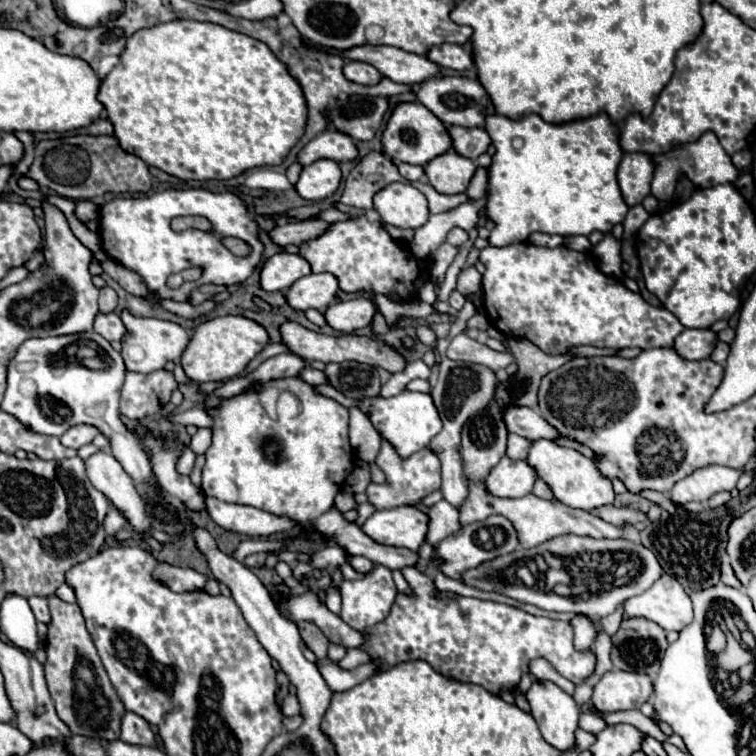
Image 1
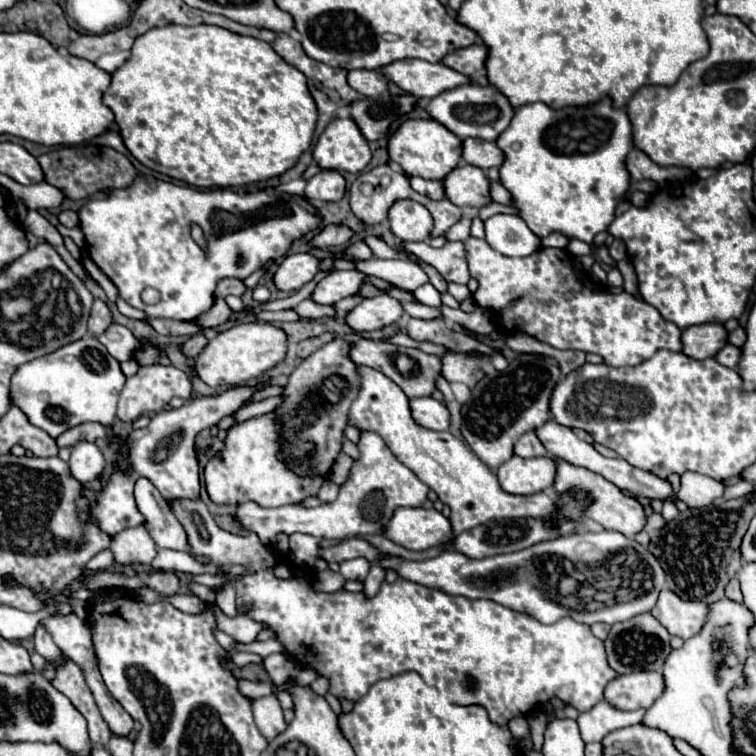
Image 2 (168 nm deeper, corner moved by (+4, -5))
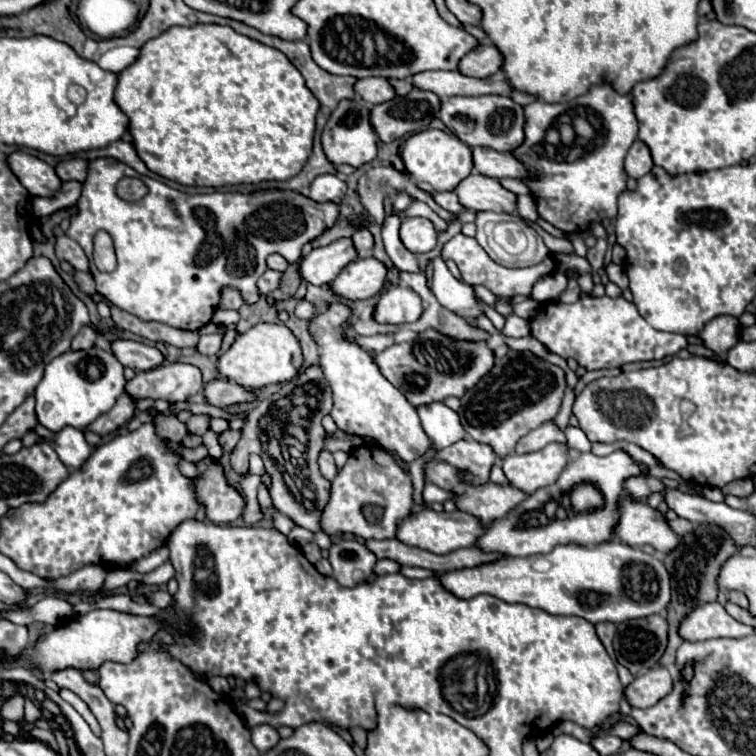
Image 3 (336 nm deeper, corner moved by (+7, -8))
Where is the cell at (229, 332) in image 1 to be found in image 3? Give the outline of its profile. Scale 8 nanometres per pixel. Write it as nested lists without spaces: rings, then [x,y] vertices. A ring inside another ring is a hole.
[[[258,323],[250,331],[238,335],[230,351],[224,353],[218,361],[218,371],[224,377],[252,389],[288,383],[300,373],[300,367],[302,367],[302,349],[294,333],[286,325],[270,325],[270,323]]]

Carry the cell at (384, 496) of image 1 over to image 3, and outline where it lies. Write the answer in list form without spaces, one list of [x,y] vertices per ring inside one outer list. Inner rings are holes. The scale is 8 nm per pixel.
[[[362,445],[350,453],[348,463],[332,481],[332,495],[330,503],[326,505],[326,511],[322,513],[322,527],[326,527],[328,535],[336,535],[338,531],[342,531],[342,533],[354,533],[356,537],[362,539],[392,539],[396,535],[398,521],[408,517],[410,509],[412,509],[410,475],[404,473],[384,449],[374,445]]]

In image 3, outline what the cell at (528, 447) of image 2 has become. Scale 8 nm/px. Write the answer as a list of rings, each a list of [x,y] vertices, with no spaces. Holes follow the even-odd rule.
[[[546,421],[540,427],[536,427],[534,431],[530,431],[528,435],[524,435],[518,445],[516,445],[516,453],[530,453],[530,451],[538,451],[542,447],[546,447],[552,441],[566,441],[562,429],[554,423],[554,421]]]

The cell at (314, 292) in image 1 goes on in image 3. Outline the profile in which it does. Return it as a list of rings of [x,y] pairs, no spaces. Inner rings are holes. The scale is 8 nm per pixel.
[[[374,257],[358,259],[342,269],[338,279],[332,283],[332,289],[348,301],[370,299],[382,291],[386,283],[386,273],[388,267],[382,261]]]

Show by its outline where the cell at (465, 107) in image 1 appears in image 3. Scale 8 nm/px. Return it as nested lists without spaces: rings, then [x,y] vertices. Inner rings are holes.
[[[482,95],[482,97],[448,97],[442,101],[440,119],[444,125],[470,147],[488,147],[494,151],[514,151],[524,143],[524,107],[514,103],[510,97],[502,95]]]

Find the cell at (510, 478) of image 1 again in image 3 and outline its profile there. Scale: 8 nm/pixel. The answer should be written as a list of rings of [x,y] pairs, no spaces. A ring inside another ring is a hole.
[[[550,443],[540,451],[524,455],[510,453],[502,461],[502,469],[516,489],[530,493],[558,479],[558,475],[568,463],[568,453],[570,447],[566,443]]]

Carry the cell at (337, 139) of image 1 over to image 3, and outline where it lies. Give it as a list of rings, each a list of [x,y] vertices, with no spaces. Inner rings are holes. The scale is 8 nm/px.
[[[354,99],[340,101],[322,131],[324,153],[334,165],[348,163],[352,167],[362,167],[364,163],[370,163],[376,157],[376,151],[374,151],[376,141],[378,141],[378,135],[370,123],[370,107],[366,103],[354,101]]]

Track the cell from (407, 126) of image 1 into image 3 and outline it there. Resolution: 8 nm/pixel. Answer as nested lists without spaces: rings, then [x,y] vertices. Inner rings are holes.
[[[428,129],[408,137],[406,143],[400,147],[400,157],[406,165],[408,175],[416,183],[432,185],[432,191],[454,191],[458,183],[466,179],[474,169],[472,149],[462,143],[456,135],[448,135],[438,129]]]

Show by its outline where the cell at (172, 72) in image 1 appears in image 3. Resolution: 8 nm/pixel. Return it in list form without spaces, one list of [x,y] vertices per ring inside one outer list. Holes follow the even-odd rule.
[[[194,25],[194,27],[170,27],[160,37],[150,39],[142,49],[140,57],[118,75],[118,87],[114,93],[114,101],[130,119],[130,133],[134,137],[134,145],[138,149],[140,159],[146,167],[170,181],[182,185],[198,185],[198,187],[224,187],[224,185],[238,185],[238,183],[260,183],[260,181],[284,181],[302,171],[306,165],[312,143],[314,143],[314,121],[318,113],[318,99],[306,87],[304,77],[300,71],[290,63],[290,59],[264,43],[258,43],[246,35],[236,33],[232,27],[220,25]]]

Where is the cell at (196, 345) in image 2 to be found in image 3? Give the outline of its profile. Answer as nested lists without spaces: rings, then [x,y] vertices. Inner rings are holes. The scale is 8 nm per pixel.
[[[212,333],[212,335],[200,335],[200,343],[198,343],[198,351],[208,355],[208,357],[214,357],[218,351],[220,351],[220,345],[222,345],[222,339],[224,339],[224,333]]]

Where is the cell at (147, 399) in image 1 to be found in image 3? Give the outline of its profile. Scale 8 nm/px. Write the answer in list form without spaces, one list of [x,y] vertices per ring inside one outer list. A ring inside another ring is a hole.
[[[166,363],[162,367],[138,373],[126,383],[126,391],[138,401],[142,397],[166,399],[170,403],[184,401],[190,395],[200,393],[202,373],[188,363]]]

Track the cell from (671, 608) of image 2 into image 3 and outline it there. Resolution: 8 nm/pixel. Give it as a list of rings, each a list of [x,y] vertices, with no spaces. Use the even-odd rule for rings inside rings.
[[[712,601],[692,611],[678,631],[686,641],[706,641],[716,637],[746,637],[754,633],[754,627],[736,621],[718,601]]]

